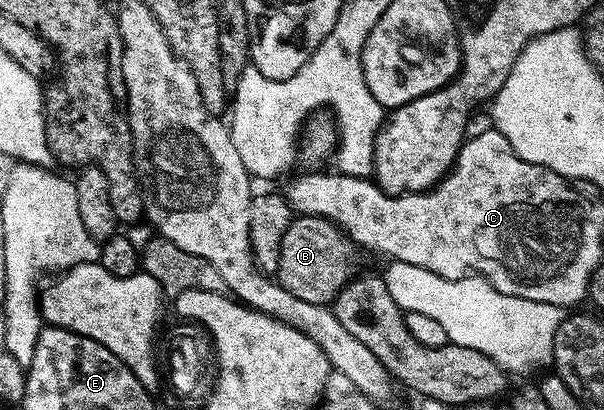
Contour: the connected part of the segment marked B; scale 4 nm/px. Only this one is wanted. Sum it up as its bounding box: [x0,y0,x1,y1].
[277,215,357,305]

